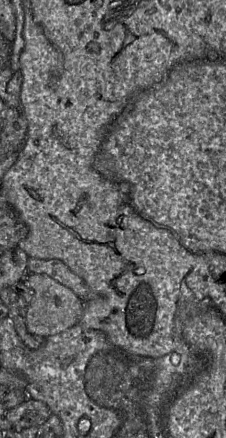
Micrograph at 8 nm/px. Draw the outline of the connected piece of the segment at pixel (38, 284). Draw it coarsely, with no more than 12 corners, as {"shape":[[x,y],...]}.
{"shape":[[27,273],[30,334],[47,338],[79,323],[84,302],[46,274]]}

